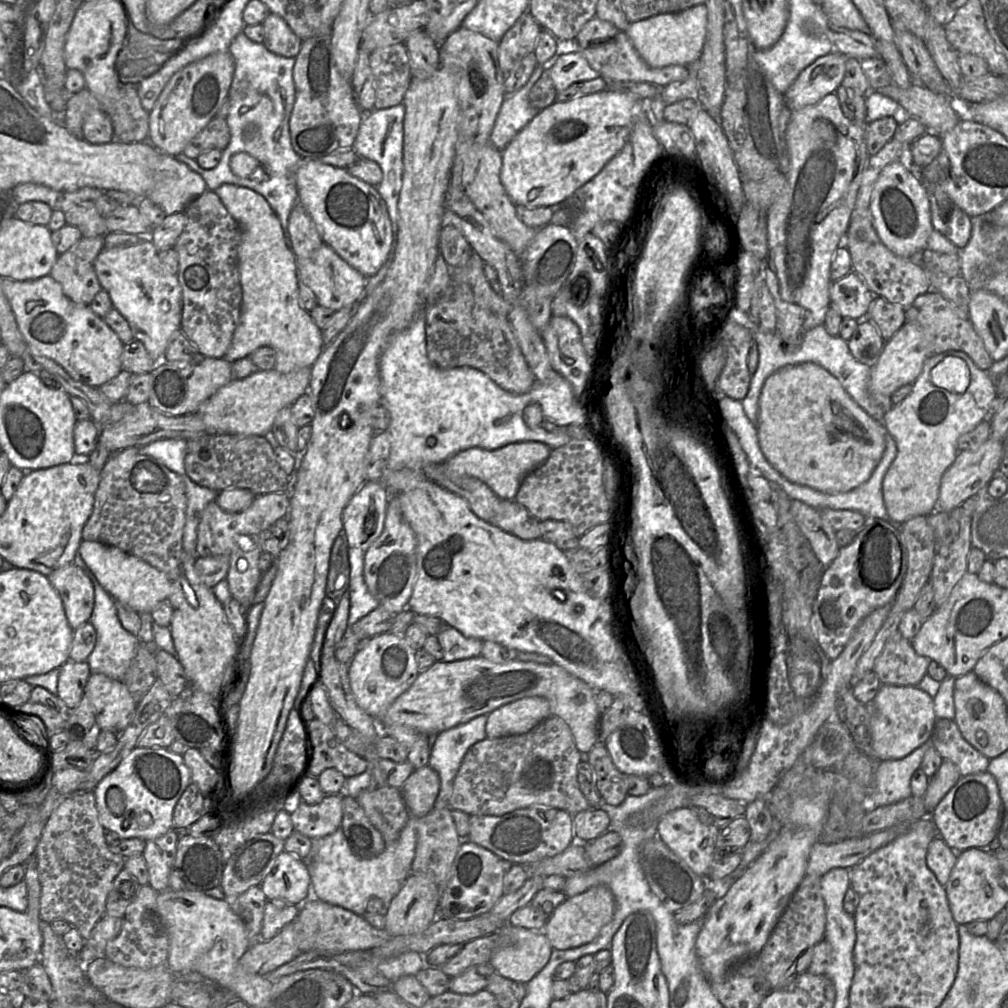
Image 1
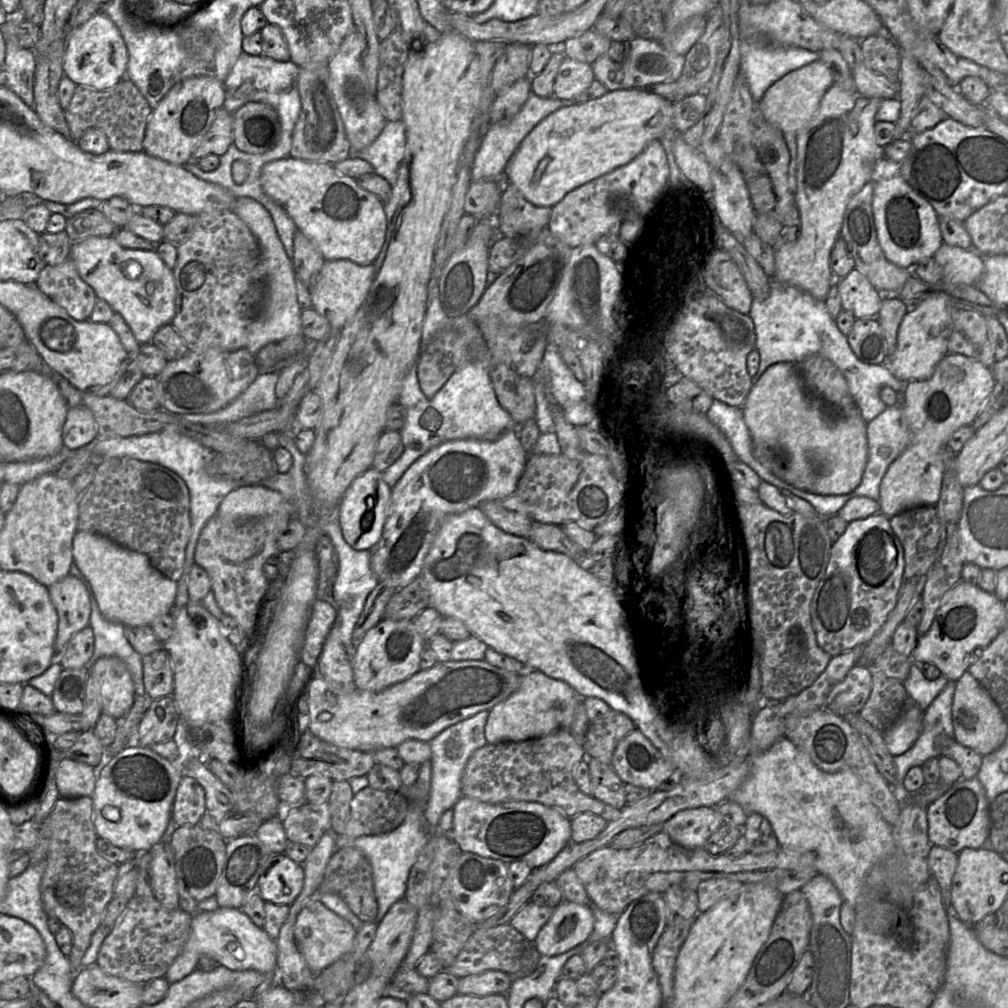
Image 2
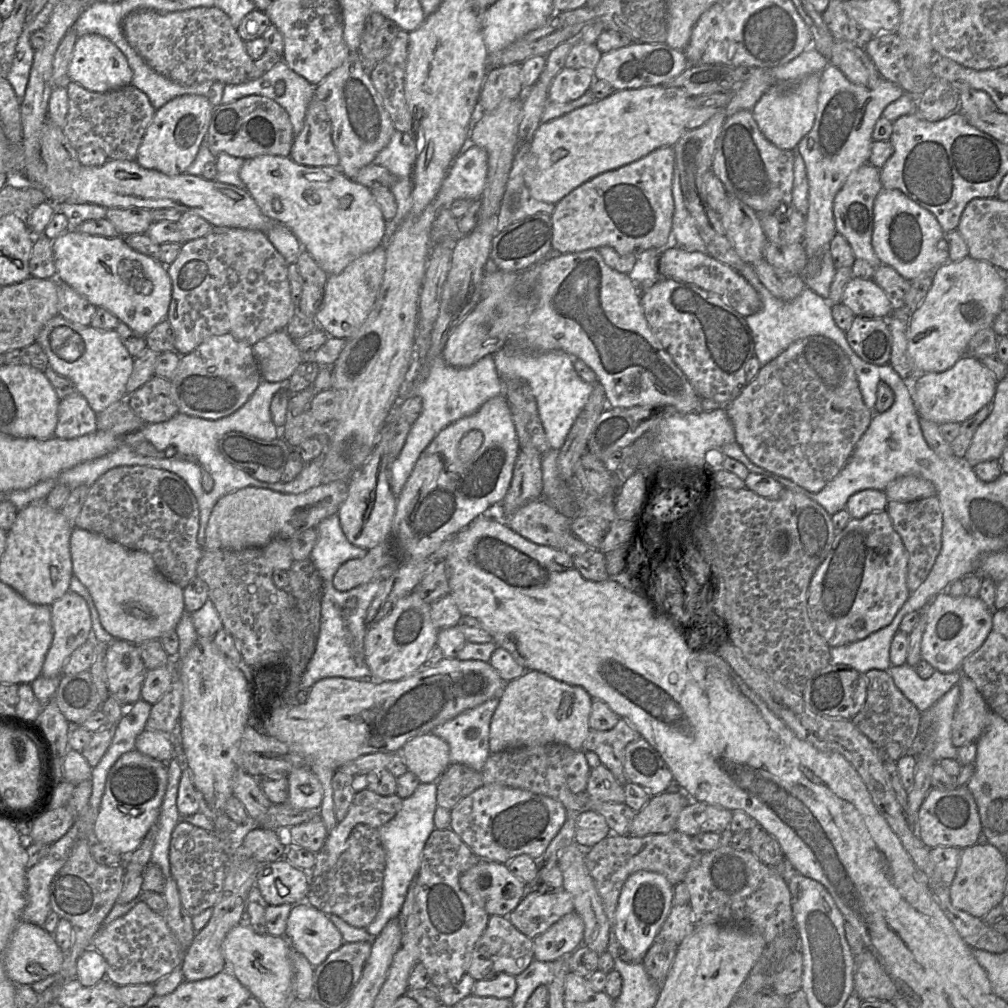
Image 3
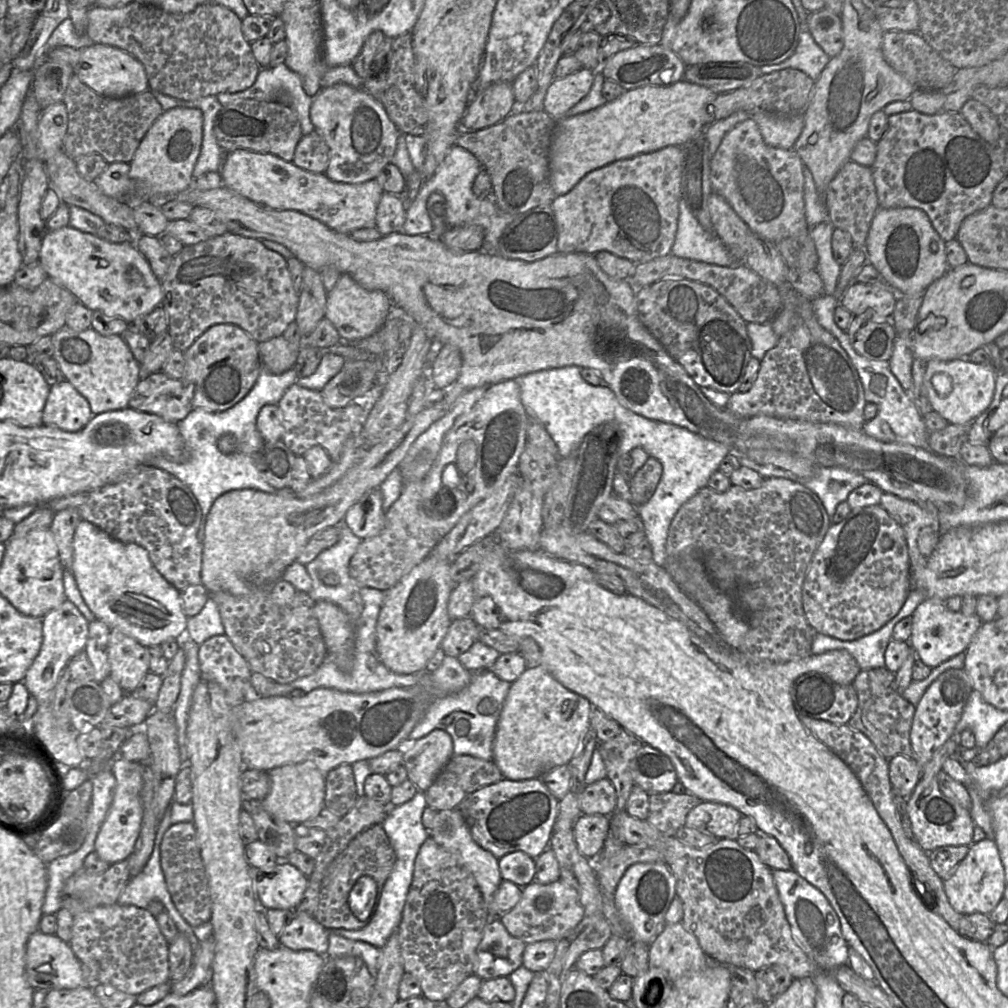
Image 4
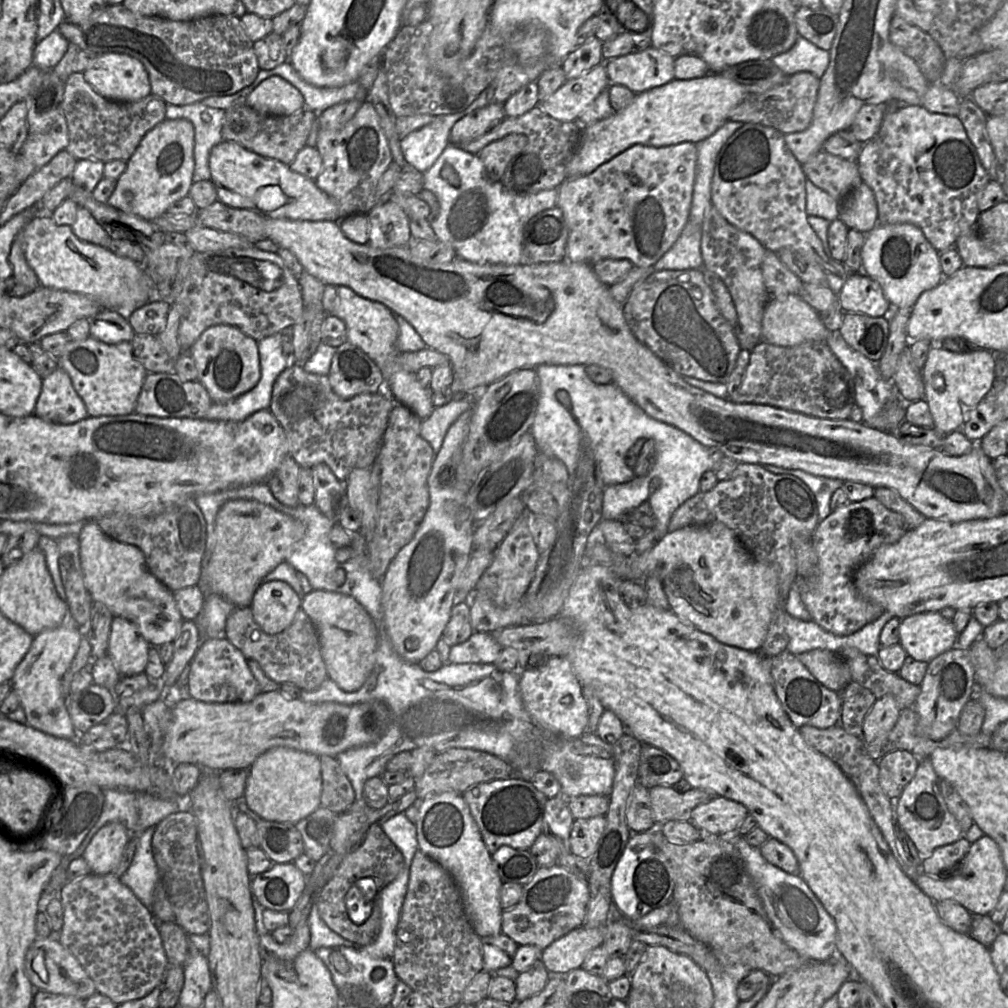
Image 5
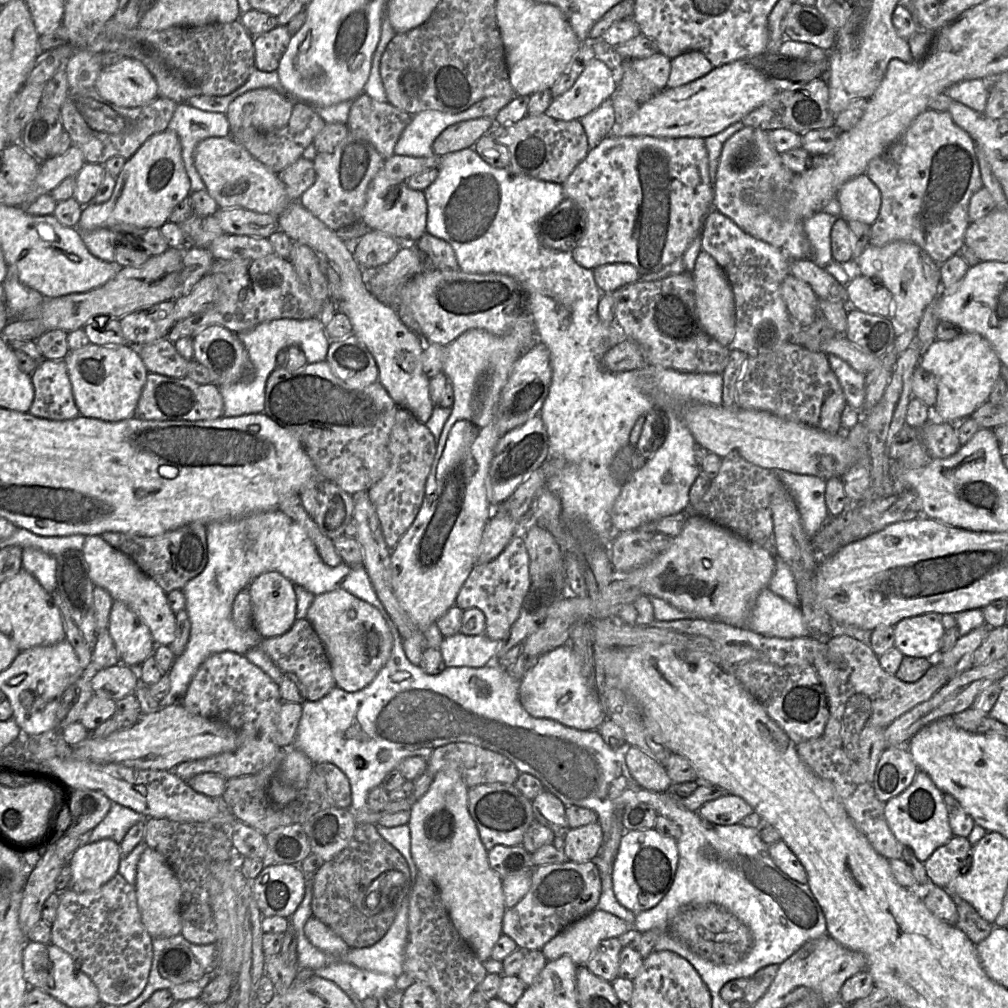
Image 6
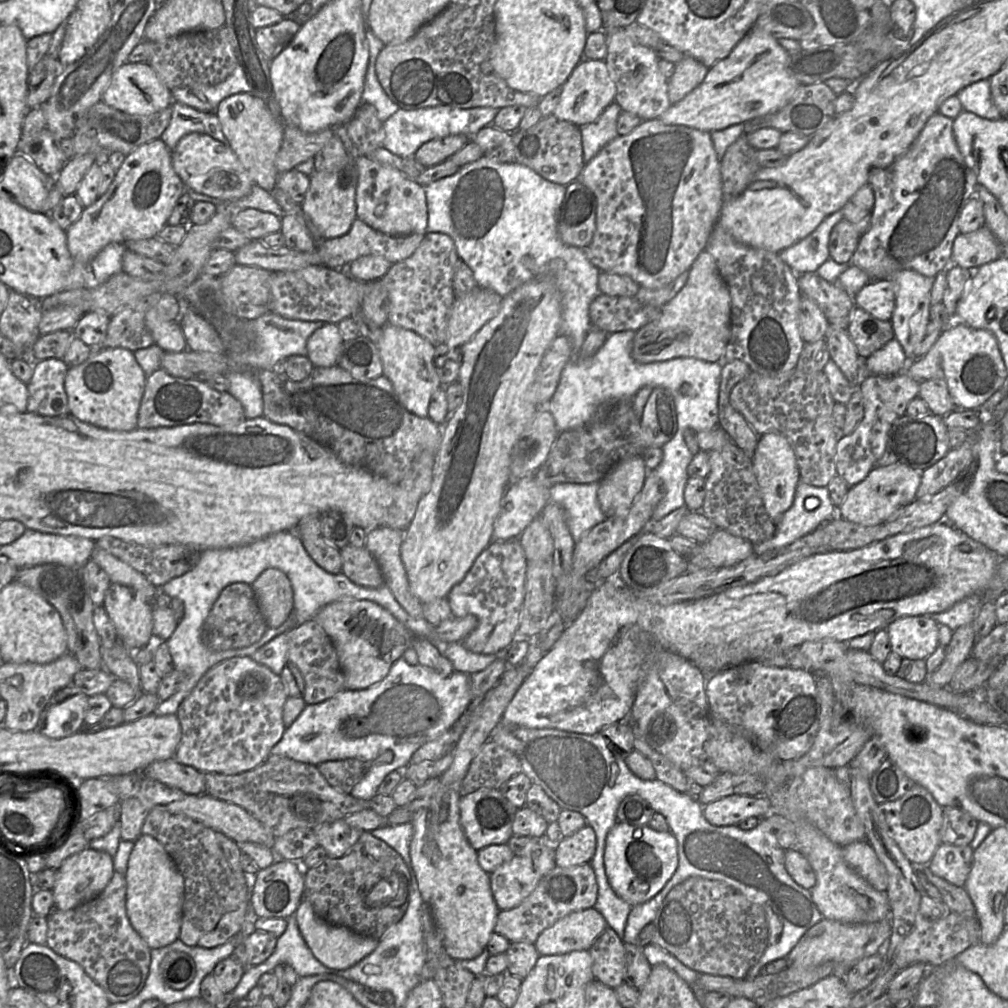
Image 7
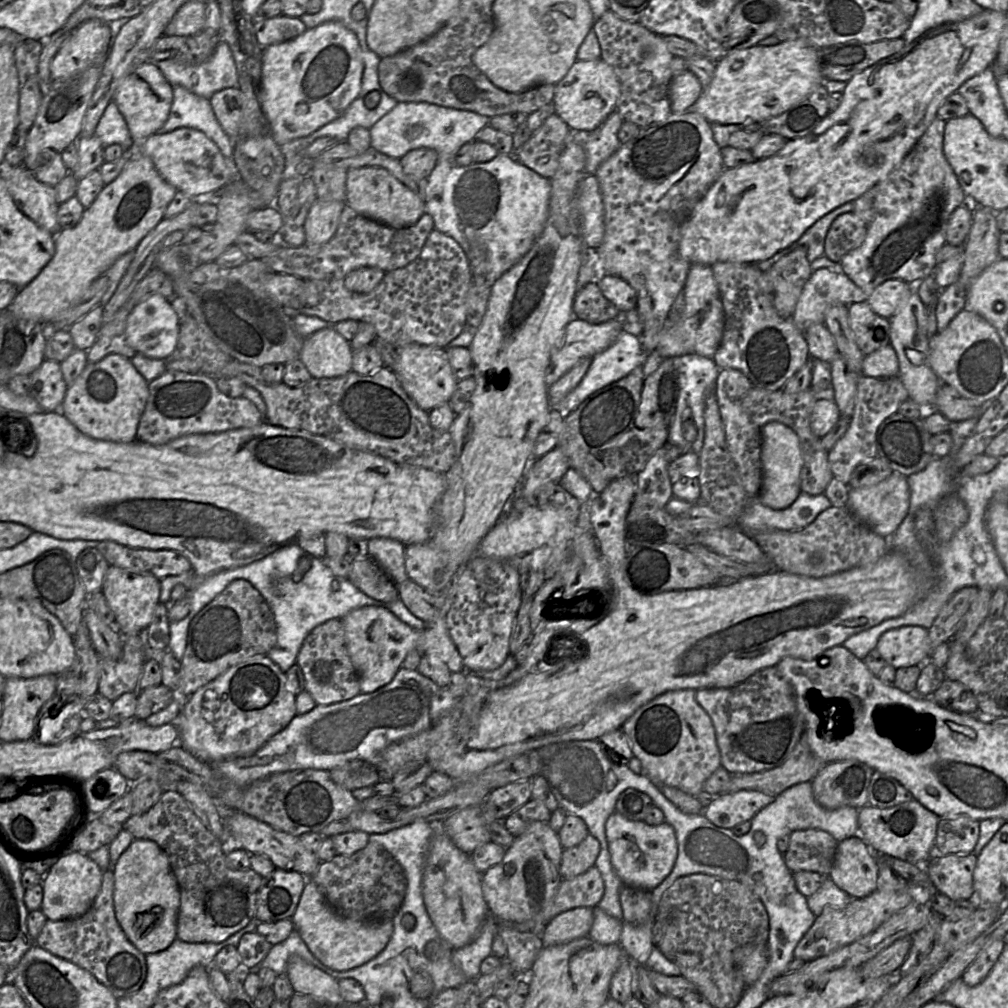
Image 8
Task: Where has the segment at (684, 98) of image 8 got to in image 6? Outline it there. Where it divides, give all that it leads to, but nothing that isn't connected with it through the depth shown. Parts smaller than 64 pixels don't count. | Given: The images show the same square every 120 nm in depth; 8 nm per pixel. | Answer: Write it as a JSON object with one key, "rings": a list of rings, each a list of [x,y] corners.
{"rings":[[[687,51],[671,59],[671,71],[667,88],[685,85],[708,74],[713,69],[711,63],[699,51]]]}

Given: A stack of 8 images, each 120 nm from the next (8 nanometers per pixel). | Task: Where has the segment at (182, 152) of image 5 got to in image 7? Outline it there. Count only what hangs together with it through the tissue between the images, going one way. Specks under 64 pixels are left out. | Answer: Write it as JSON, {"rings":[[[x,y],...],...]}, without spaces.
{"rings":[[[160,138],[137,147],[125,156],[107,191],[92,205],[83,208],[77,221],[66,230],[67,248],[72,258],[90,266],[96,254],[110,243],[158,237],[159,232],[166,226],[177,199],[184,192],[186,187],[172,168],[171,150]]]}

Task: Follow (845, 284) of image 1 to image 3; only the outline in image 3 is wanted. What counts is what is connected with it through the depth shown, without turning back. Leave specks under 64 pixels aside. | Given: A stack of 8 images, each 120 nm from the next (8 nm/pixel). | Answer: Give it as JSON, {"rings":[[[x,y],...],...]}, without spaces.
{"rings":[[[853,276],[842,294],[841,303],[855,316],[886,318],[894,304],[884,290],[871,278]]]}

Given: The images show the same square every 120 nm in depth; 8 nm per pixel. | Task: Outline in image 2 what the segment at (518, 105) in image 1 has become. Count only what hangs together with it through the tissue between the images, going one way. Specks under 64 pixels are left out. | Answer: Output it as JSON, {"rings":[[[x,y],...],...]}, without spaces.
{"rings":[[[530,93],[529,98],[521,110],[512,119],[489,126],[472,164],[472,181],[482,179],[496,180],[499,178],[522,140],[534,129],[534,127],[551,113],[562,107],[573,104],[574,101],[572,100],[559,100],[555,97],[541,98]]]}

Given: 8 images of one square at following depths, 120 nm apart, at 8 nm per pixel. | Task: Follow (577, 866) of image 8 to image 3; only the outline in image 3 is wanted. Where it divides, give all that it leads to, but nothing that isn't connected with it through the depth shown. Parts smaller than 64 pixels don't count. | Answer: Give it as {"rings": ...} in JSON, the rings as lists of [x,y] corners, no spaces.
{"rings":[[[587,810],[577,815],[574,841],[584,850],[592,848],[611,834],[609,825],[599,813]]]}

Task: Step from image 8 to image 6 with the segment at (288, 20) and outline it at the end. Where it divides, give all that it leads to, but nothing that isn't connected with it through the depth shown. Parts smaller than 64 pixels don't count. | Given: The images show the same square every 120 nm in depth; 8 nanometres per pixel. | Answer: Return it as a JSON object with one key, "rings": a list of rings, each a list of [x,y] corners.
{"rings":[[[276,25],[273,29],[253,38],[254,66],[263,72],[276,71],[291,34],[286,25]]]}

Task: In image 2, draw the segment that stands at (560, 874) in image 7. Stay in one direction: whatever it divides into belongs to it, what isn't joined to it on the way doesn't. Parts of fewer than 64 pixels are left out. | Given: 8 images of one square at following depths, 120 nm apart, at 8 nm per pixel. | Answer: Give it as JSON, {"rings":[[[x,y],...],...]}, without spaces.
{"rings":[[[527,902],[510,920],[510,924],[533,944],[538,932],[547,923],[553,907]]]}

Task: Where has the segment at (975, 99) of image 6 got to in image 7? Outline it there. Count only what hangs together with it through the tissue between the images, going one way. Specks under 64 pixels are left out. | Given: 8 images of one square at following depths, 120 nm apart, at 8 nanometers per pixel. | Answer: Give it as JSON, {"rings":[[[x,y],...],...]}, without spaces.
{"rings":[[[990,78],[982,79],[961,89],[956,95],[963,110],[989,120],[1000,119],[1002,115],[992,100],[990,83]]]}

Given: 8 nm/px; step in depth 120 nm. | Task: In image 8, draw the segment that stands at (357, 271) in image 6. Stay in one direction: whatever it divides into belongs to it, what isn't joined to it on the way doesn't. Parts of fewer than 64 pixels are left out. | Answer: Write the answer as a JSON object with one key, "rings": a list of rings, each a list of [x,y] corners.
{"rings":[[[410,343],[397,348],[396,354],[397,358],[392,371],[404,391],[419,408],[428,412],[449,402],[458,381],[453,375],[444,348]]]}

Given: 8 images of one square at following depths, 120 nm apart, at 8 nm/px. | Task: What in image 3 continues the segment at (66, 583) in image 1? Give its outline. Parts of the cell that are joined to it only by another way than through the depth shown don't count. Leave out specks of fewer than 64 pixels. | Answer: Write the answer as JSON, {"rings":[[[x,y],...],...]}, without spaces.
{"rings":[[[68,590],[51,606],[53,639],[45,656],[41,675],[62,676],[62,669],[69,656],[91,639],[91,615],[86,600]]]}

